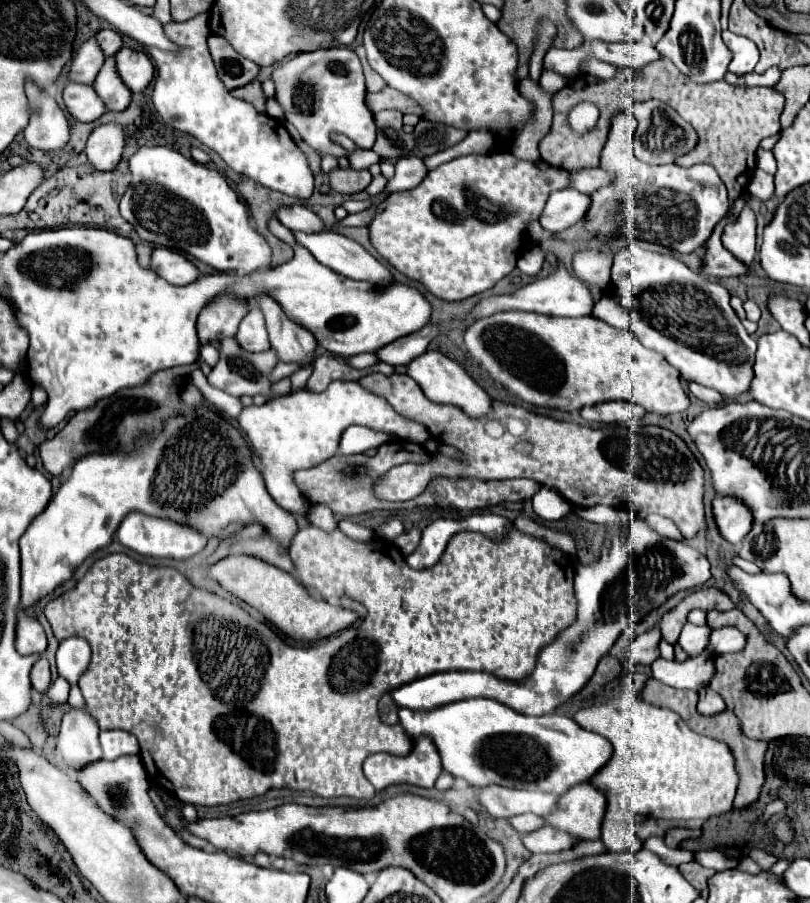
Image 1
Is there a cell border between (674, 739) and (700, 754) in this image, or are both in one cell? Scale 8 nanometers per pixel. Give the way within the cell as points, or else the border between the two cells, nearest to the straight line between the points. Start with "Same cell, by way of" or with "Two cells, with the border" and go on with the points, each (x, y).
Same cell, by way of (685, 753)

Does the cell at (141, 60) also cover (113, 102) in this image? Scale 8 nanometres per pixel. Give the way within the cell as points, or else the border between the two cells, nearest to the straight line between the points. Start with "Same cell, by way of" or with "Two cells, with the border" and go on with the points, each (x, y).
Two cells, with the border (116, 56), (116, 66), (118, 72), (121, 74), (121, 79), (124, 79), (125, 85), (127, 85), (127, 87), (129, 87), (129, 89), (134, 94)

